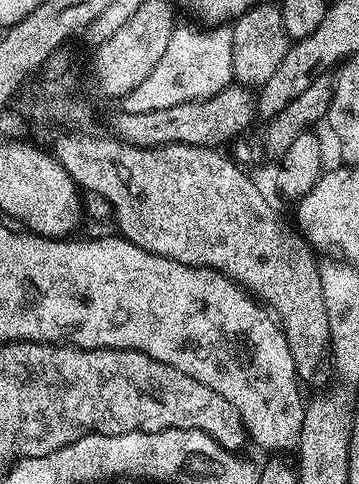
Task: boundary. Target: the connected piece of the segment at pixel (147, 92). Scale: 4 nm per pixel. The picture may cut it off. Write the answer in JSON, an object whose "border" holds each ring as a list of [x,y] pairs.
{"border":[[[198,27],[202,29],[175,28],[168,48],[152,75],[143,79],[128,95],[120,98],[124,111],[160,111],[160,107],[176,107],[176,103],[188,103],[208,99],[222,89],[227,89],[234,81],[232,71],[232,28]]]}

